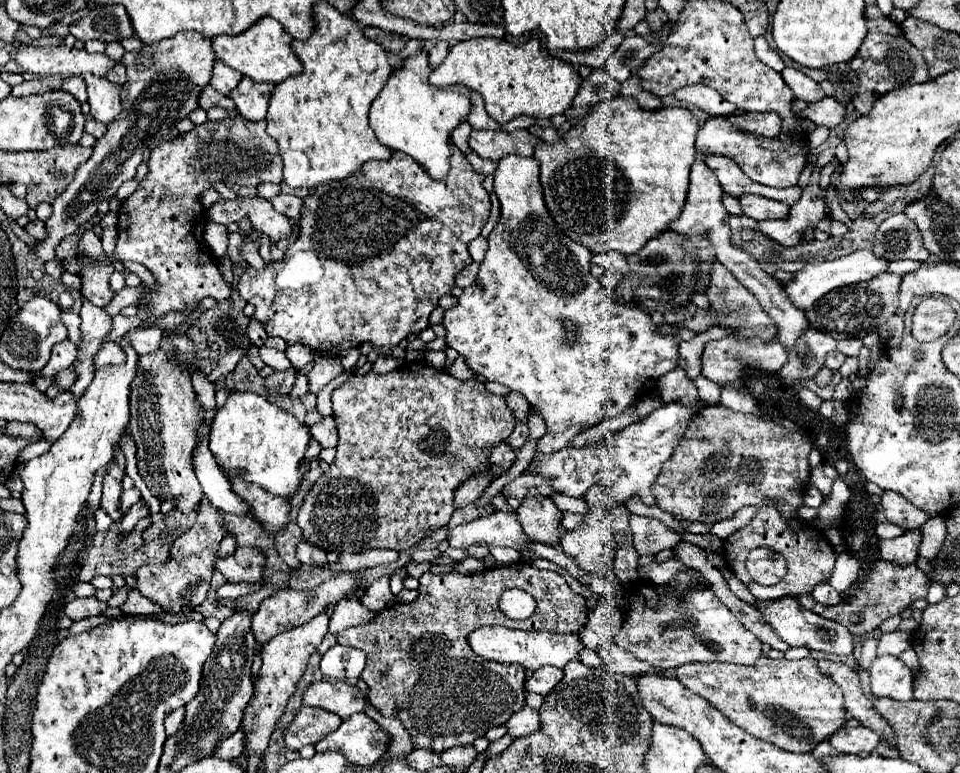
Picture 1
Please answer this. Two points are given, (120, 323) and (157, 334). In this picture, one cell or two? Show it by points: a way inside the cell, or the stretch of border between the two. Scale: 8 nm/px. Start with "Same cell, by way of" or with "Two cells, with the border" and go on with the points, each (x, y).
Two cells, with the border (120, 340), (120, 338), (123, 337), (125, 333), (127, 333), (127, 331), (131, 331), (131, 329), (137, 329), (139, 327), (142, 327)

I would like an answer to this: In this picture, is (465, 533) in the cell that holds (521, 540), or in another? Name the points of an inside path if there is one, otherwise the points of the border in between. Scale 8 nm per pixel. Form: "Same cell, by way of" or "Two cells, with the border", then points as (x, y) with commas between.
Same cell, by way of (493, 533)

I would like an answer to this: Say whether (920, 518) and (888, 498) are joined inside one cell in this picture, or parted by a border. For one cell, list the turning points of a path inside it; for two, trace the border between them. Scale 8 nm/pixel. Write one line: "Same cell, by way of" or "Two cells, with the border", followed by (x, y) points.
Same cell, by way of (904, 505)

